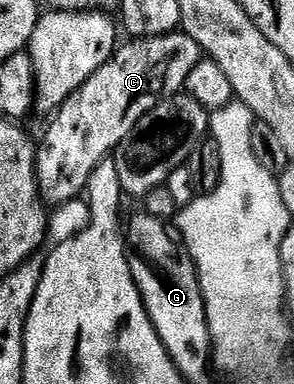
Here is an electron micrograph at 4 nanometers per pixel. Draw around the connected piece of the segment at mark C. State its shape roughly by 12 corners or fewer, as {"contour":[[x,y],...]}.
{"contour":[[181,32],[119,45],[37,143],[38,193],[81,199],[96,164],[204,57]]}

